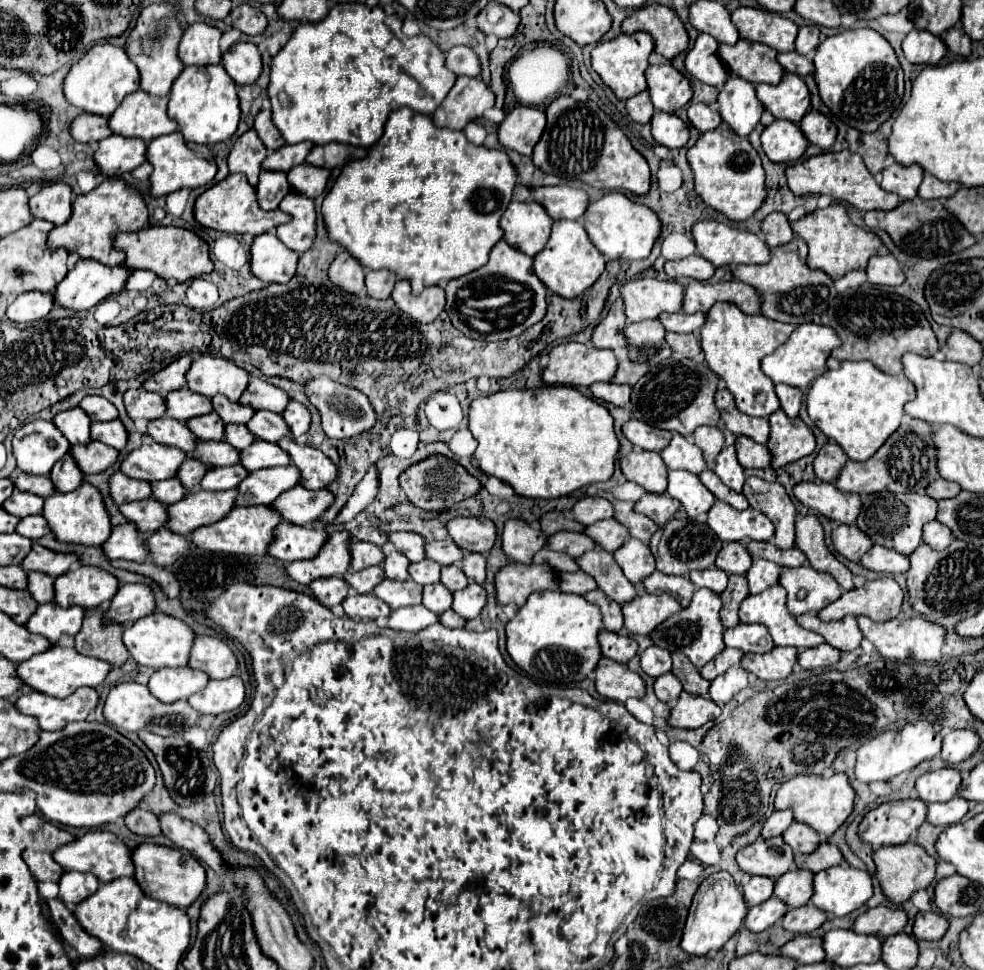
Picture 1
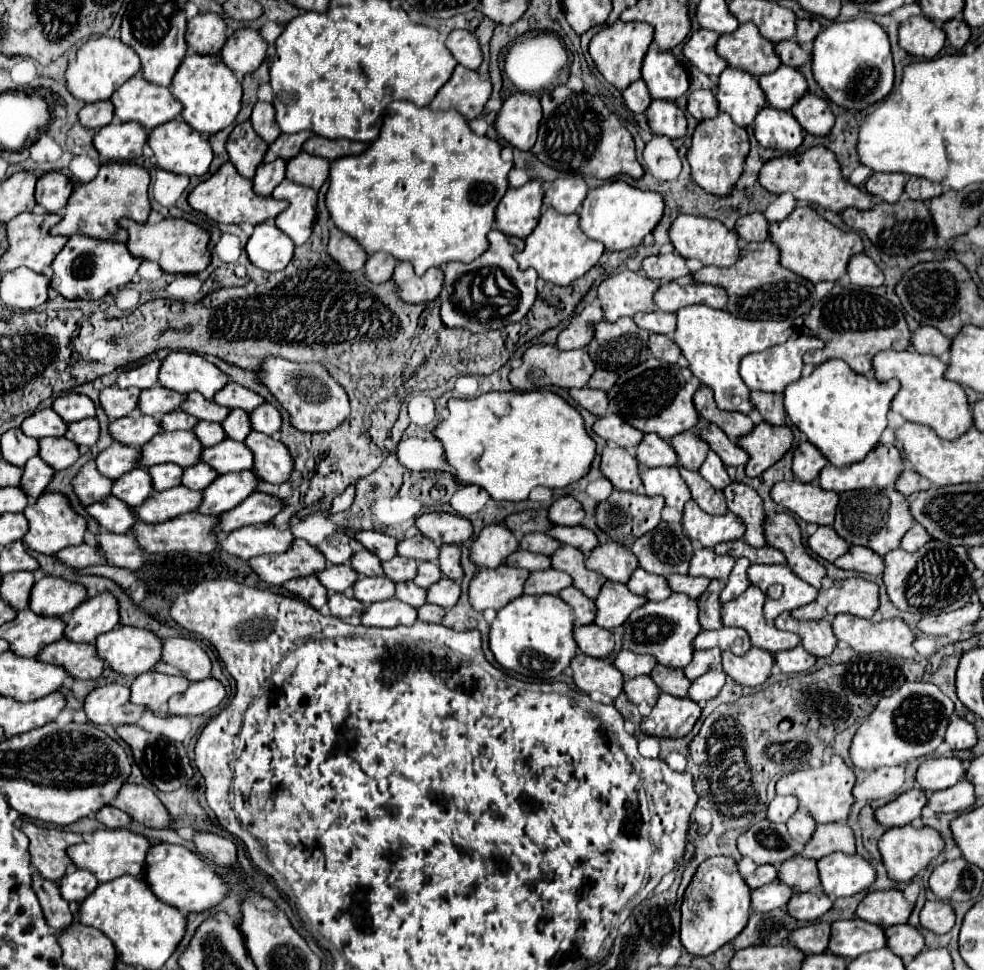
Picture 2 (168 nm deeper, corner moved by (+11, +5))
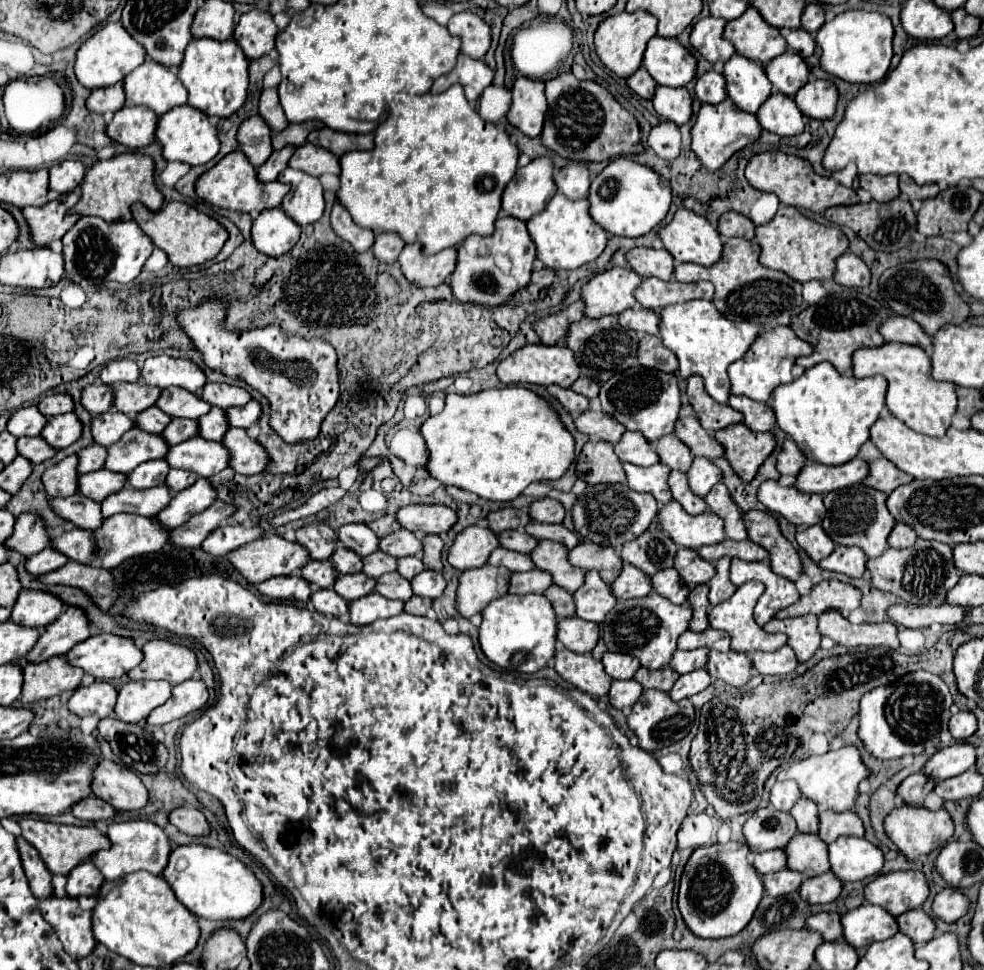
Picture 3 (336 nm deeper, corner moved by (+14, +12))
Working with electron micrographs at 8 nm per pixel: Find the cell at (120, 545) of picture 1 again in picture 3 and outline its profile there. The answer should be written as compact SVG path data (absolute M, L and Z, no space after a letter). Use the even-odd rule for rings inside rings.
M44 548L42 552L30 556L24 564L26 572L34 574L34 576L40 576L40 574L46 574L46 572L52 572L52 570L58 570L66 564L66 558L62 558L62 554L54 554L54 550L50 548Z

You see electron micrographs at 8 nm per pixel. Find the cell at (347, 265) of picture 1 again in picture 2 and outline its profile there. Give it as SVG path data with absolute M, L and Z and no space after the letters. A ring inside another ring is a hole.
M333 227L331 237L329 237L327 253L329 253L331 259L333 259L341 269L345 269L347 273L353 273L353 271L363 269L363 265L365 265L365 261L367 261L367 255L363 253L363 249L361 249L349 235L341 233L341 231L335 229L335 227Z

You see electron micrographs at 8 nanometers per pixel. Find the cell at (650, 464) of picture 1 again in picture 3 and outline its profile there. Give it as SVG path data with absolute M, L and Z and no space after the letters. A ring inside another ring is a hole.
M590 440L584 444L576 460L576 474L586 484L626 482L624 468L614 454L614 446L602 440Z

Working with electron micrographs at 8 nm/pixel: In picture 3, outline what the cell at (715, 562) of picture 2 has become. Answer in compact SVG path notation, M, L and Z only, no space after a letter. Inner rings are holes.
M678 548L674 558L674 568L686 586L706 584L714 576L714 564L702 562L702 558L698 558L698 552L686 548Z

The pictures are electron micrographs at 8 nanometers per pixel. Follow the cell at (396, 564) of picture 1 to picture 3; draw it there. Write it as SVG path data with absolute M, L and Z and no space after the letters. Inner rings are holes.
M336 548L330 556L330 562L338 574L356 574L362 570L362 558L346 548Z

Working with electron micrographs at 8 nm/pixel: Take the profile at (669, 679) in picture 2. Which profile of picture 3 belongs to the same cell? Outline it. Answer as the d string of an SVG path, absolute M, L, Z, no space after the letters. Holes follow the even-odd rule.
M666 666L662 670L638 668L634 674L634 680L640 682L644 688L656 688L656 690L668 692L674 686L674 682L678 680L678 674L674 674L674 670L670 670L670 666Z

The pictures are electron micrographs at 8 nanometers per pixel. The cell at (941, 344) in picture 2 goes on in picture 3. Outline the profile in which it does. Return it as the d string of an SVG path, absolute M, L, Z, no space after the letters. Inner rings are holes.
M890 316L886 318L878 332L882 334L882 338L886 342L904 342L904 344L918 344L924 350L930 352L930 336L926 336L926 332L912 320L906 316Z

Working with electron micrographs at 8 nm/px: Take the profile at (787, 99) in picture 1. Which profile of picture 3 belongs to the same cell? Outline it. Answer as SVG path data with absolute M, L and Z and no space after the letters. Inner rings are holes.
M784 52L778 58L774 58L770 64L766 64L766 74L776 90L794 96L798 88L802 88L808 82L810 66L802 56L794 52Z

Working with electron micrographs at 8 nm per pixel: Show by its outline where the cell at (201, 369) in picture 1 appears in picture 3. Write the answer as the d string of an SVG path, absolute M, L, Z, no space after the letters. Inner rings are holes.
M172 356L148 358L140 370L140 380L146 386L156 386L162 390L168 386L180 386L192 394L198 394L206 384L204 372L194 362Z

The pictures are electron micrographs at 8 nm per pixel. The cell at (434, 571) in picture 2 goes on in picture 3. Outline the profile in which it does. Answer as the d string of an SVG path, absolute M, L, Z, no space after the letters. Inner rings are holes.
M416 556L398 558L396 570L398 570L398 574L402 574L406 580L412 580L412 578L414 578L414 574L418 574L420 570L424 570L424 564L422 564L422 560L420 560L420 558L416 558Z

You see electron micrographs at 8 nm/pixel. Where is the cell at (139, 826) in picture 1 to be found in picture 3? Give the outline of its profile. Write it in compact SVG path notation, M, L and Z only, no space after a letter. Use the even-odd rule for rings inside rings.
M88 796L88 798L82 798L80 802L76 802L70 812L72 812L72 816L76 816L80 820L90 820L90 822L106 820L116 814L116 810L110 804L102 802L100 798L94 798L94 796Z

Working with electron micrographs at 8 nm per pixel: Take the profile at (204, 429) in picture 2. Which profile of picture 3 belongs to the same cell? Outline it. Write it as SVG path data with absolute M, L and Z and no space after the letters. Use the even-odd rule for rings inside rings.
M172 418L170 424L164 428L162 438L168 446L180 444L192 436L198 434L198 424L194 420L186 420L186 418Z

